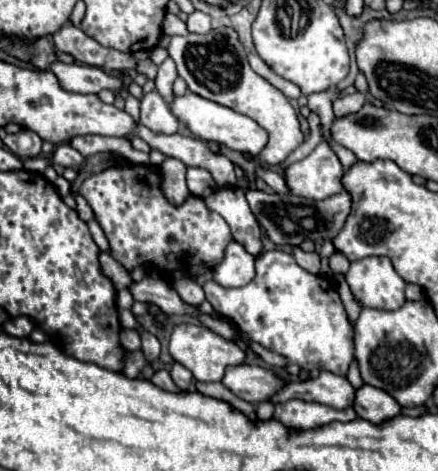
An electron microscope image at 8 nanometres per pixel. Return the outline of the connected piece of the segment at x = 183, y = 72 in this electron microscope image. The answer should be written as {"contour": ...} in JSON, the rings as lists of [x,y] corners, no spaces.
{"contour":[[[223,26],[207,34],[173,36],[167,52],[177,64],[177,72],[185,80],[189,92],[245,114],[269,132],[269,144],[265,146],[265,150],[259,156],[245,154],[247,158],[255,158],[265,166],[279,164],[305,140],[293,106],[281,90],[277,90],[273,84],[251,70],[243,42],[231,26]]]}

